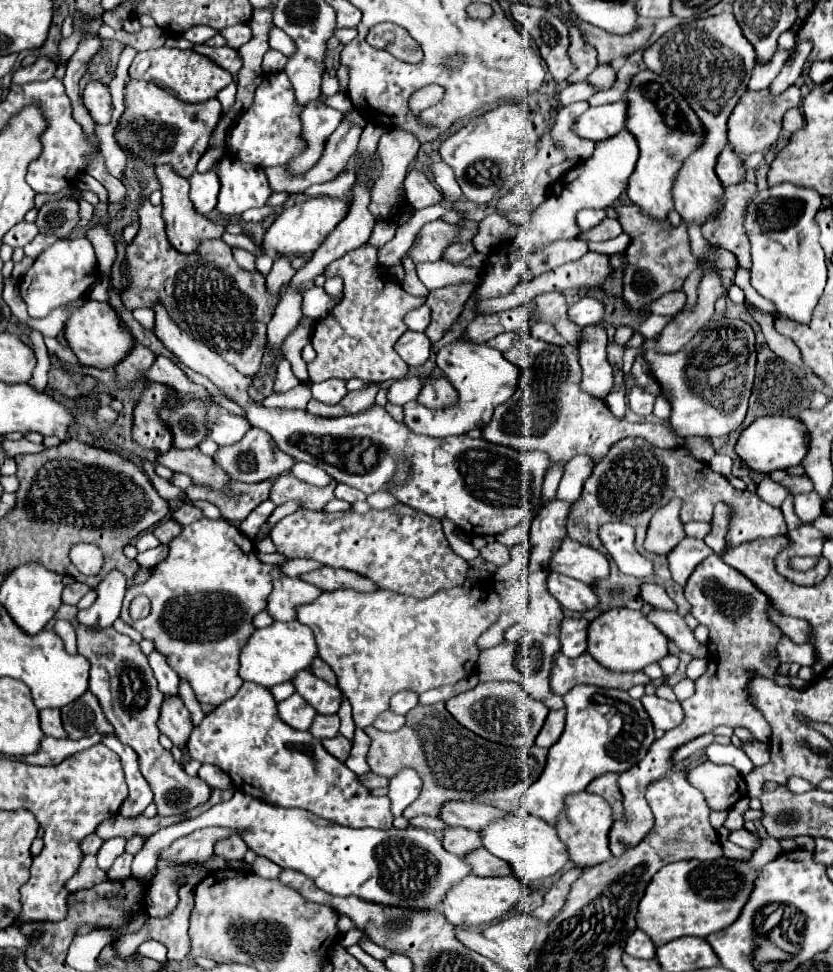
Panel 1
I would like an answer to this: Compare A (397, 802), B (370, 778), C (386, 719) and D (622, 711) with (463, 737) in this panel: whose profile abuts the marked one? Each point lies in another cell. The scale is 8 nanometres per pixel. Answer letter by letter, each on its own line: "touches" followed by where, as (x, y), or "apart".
A: touches (419, 787)
B: touches (379, 775)
C: touches (390, 731)
D: touches (537, 778)

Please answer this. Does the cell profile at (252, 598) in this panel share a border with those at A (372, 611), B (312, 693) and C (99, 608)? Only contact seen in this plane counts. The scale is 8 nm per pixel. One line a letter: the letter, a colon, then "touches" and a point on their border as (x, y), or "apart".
A: apart
B: apart
C: touches (122, 600)

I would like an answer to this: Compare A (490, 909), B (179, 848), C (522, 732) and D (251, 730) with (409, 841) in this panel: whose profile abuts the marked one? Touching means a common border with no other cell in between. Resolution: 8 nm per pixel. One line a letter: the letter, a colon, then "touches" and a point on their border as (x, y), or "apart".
A: touches (450, 890)
B: touches (200, 829)
C: apart
D: touches (311, 813)

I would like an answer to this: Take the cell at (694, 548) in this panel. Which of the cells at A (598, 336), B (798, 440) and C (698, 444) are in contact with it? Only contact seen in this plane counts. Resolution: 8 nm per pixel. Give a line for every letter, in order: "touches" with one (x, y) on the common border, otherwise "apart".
A: apart
B: apart
C: apart

